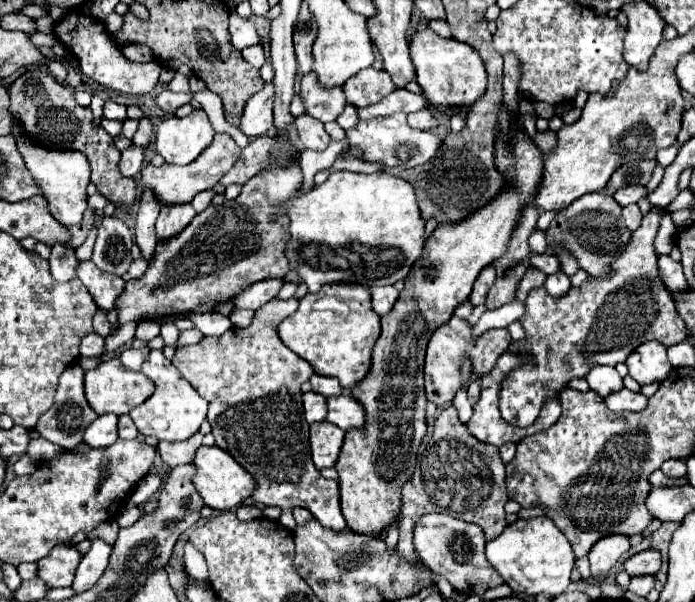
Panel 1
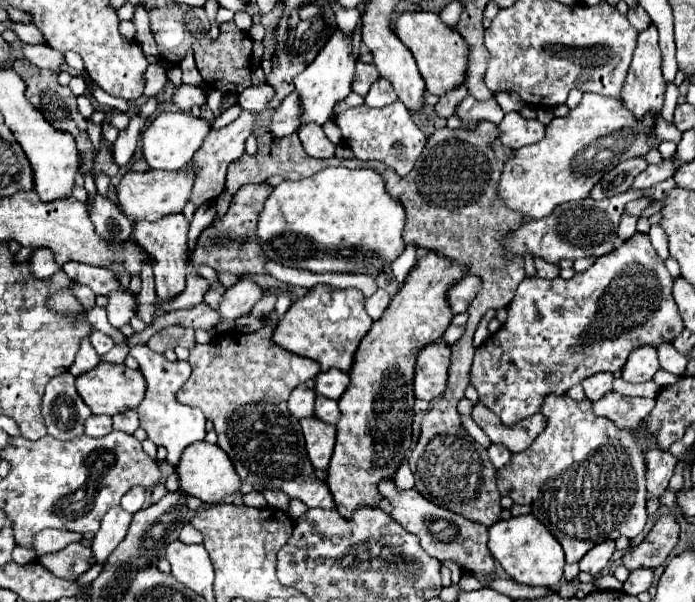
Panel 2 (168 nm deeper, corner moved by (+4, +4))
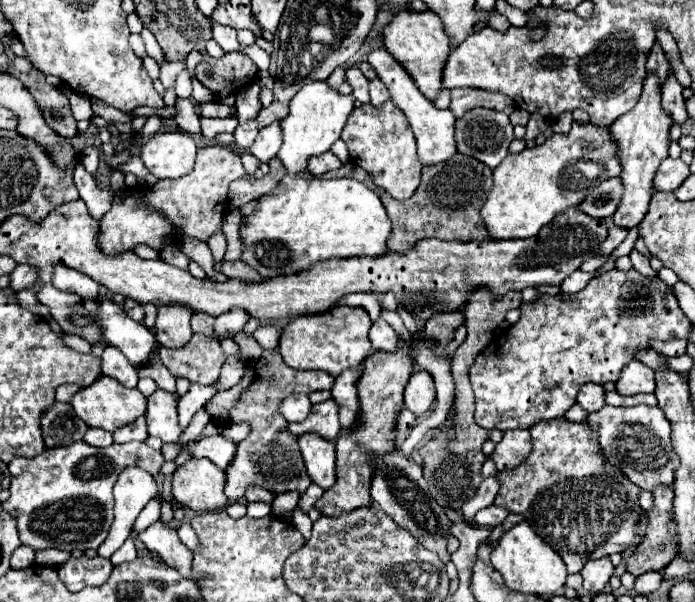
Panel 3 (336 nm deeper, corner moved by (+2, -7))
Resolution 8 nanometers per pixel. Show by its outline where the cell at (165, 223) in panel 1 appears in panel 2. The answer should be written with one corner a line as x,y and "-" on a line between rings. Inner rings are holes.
182,213
166,215
158,221
138,221
134,227
134,237
138,245
154,259
154,277
156,277
156,295
160,299
170,299
184,291
186,287
186,251
188,251
188,229
190,223

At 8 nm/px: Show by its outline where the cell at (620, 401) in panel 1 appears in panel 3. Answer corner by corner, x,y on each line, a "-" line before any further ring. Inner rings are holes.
604,406
602,410
588,414
586,424
598,432
598,446
602,456
610,460
612,466
620,468
620,472
632,484
644,490
652,490
656,486
672,486
678,460
670,442
670,424
658,406

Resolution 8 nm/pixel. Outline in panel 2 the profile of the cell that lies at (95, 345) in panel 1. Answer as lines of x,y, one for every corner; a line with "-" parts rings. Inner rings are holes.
94,331
94,333
90,335
90,341
92,341
92,347
96,349
98,355
106,355
106,353
114,347
112,337
108,337
108,335
100,333
100,331

